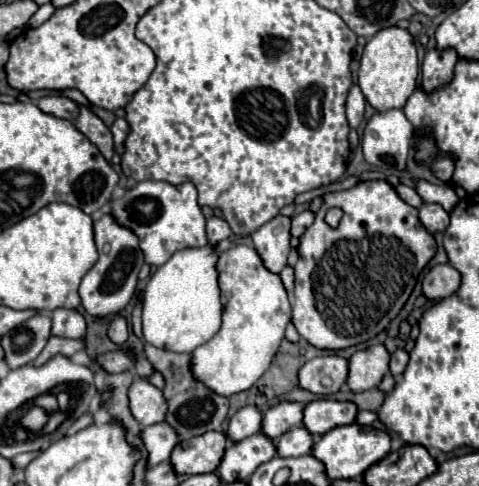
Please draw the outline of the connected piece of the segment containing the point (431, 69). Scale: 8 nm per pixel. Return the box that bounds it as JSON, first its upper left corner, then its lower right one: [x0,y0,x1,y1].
[422,49,458,91]

